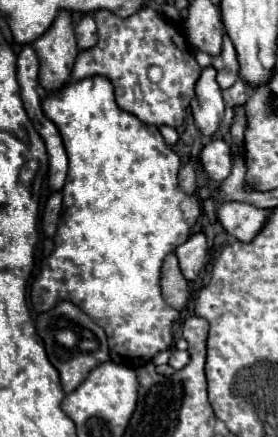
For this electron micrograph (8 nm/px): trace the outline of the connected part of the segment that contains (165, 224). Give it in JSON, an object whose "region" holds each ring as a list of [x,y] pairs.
{"region":[[[92,76],[70,82],[60,92],[48,94],[42,100],[44,114],[62,134],[70,168],[62,190],[62,218],[54,236],[54,250],[42,262],[40,274],[32,282],[30,300],[36,312],[52,310],[60,300],[74,302],[106,330],[112,360],[128,368],[140,368],[158,352],[174,348],[170,328],[180,314],[162,296],[160,272],[164,258],[188,240],[200,216],[200,202],[178,188],[180,158],[164,142],[160,130],[120,110],[112,90],[108,78]]]}

